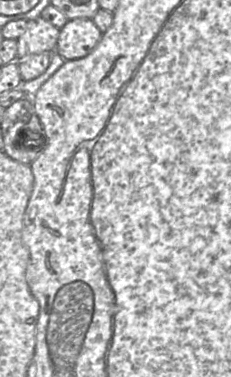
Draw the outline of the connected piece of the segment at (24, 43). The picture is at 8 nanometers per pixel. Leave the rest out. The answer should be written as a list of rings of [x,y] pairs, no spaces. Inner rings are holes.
[[[41,17],[29,19],[25,32],[17,38],[18,59],[42,52],[53,52],[60,29]]]

